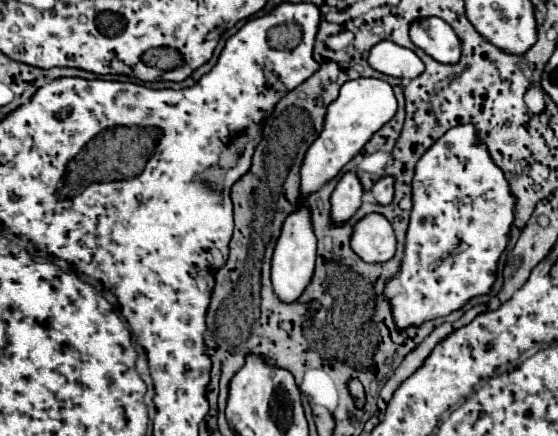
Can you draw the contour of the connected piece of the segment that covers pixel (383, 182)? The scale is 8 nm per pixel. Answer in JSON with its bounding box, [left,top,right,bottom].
[371,176,395,204]

